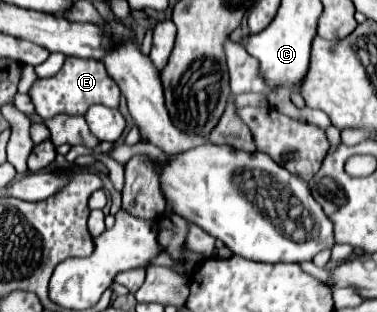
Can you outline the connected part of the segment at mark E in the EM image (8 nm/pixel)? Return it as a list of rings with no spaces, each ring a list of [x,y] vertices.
[[[67,57],[61,71],[49,79],[37,79],[29,91],[29,97],[35,105],[37,115],[43,121],[53,119],[55,115],[83,115],[87,107],[101,103],[107,107],[119,107],[121,91],[117,83],[109,77],[105,65],[101,61],[91,61],[91,59],[77,59],[77,57]]]

